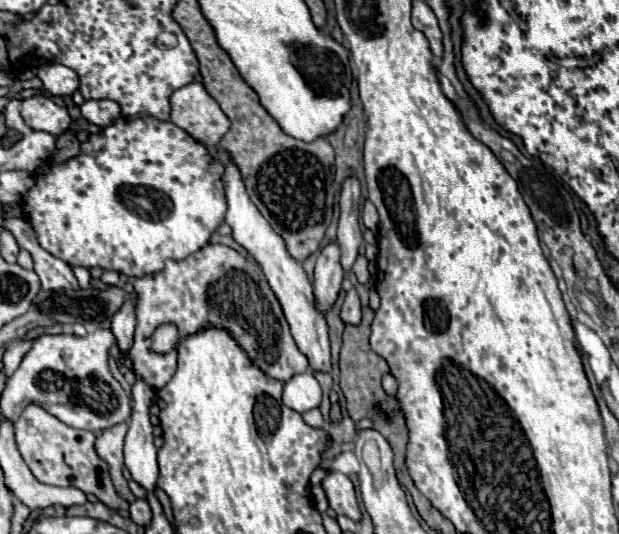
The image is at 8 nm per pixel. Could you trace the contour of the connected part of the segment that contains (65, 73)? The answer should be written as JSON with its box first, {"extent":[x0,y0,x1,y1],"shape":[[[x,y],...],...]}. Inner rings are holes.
{"extent":[22,63,78,97],"shape":[[[44,63],[38,67],[38,77],[42,79],[42,91],[38,89],[22,89],[22,97],[32,97],[32,95],[72,95],[78,89],[78,75],[74,69],[58,63]]]}

